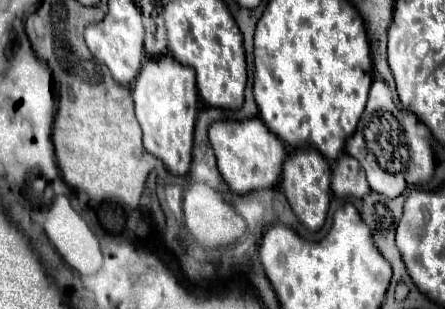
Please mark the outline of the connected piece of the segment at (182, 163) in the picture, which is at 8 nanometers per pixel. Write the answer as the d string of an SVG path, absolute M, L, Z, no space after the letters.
M170 55L146 59L142 71L132 85L136 103L136 119L144 133L144 149L158 157L164 167L174 175L186 175L192 161L194 121L198 113L196 75L192 69L172 61Z

